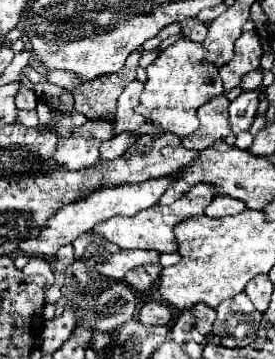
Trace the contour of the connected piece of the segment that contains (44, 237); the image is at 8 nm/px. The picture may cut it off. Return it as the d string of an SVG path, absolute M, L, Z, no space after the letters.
M160 177L160 179L150 179L144 181L140 185L124 185L124 187L110 187L110 189L102 189L92 193L88 199L78 201L78 203L70 203L62 209L56 211L56 215L52 215L46 223L46 227L40 229L40 235L34 239L26 239L18 245L18 249L30 257L54 257L56 251L62 245L70 245L78 235L90 231L96 223L106 221L110 217L116 215L136 215L138 211L144 211L148 207L152 207L160 195L168 189L168 185L172 185L172 177Z

